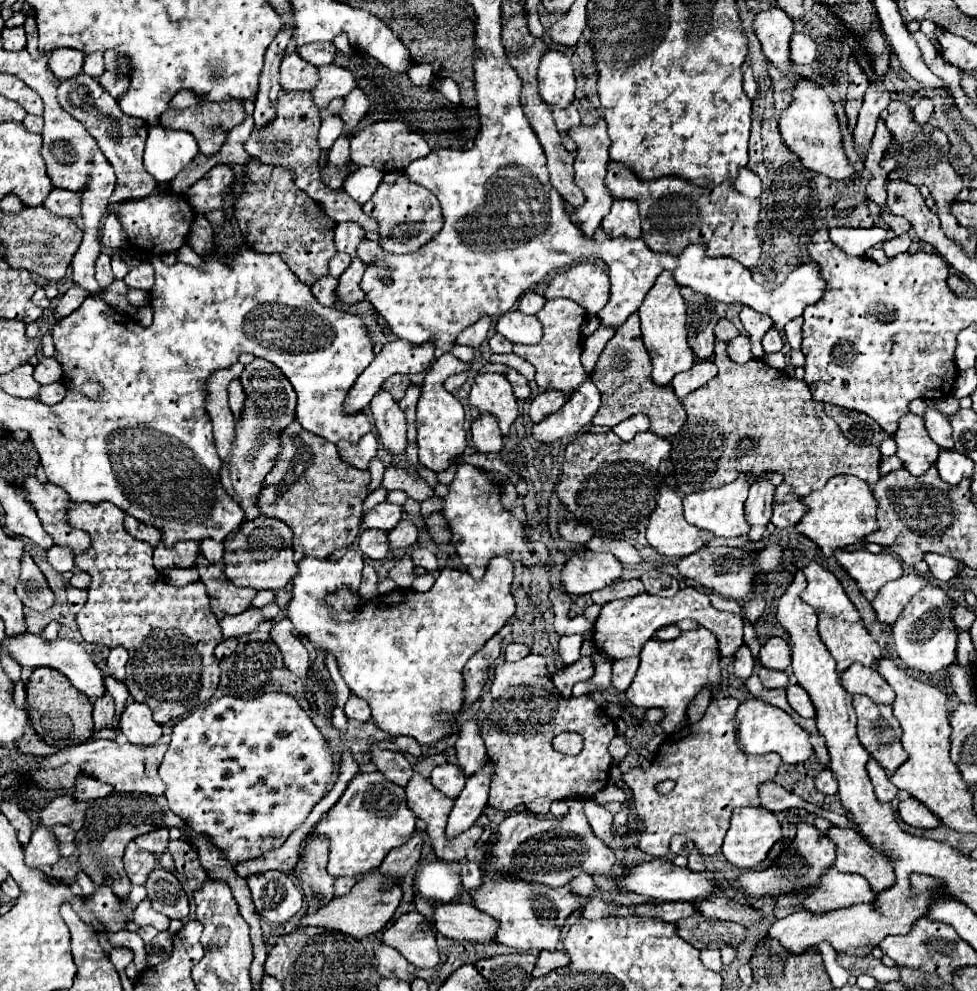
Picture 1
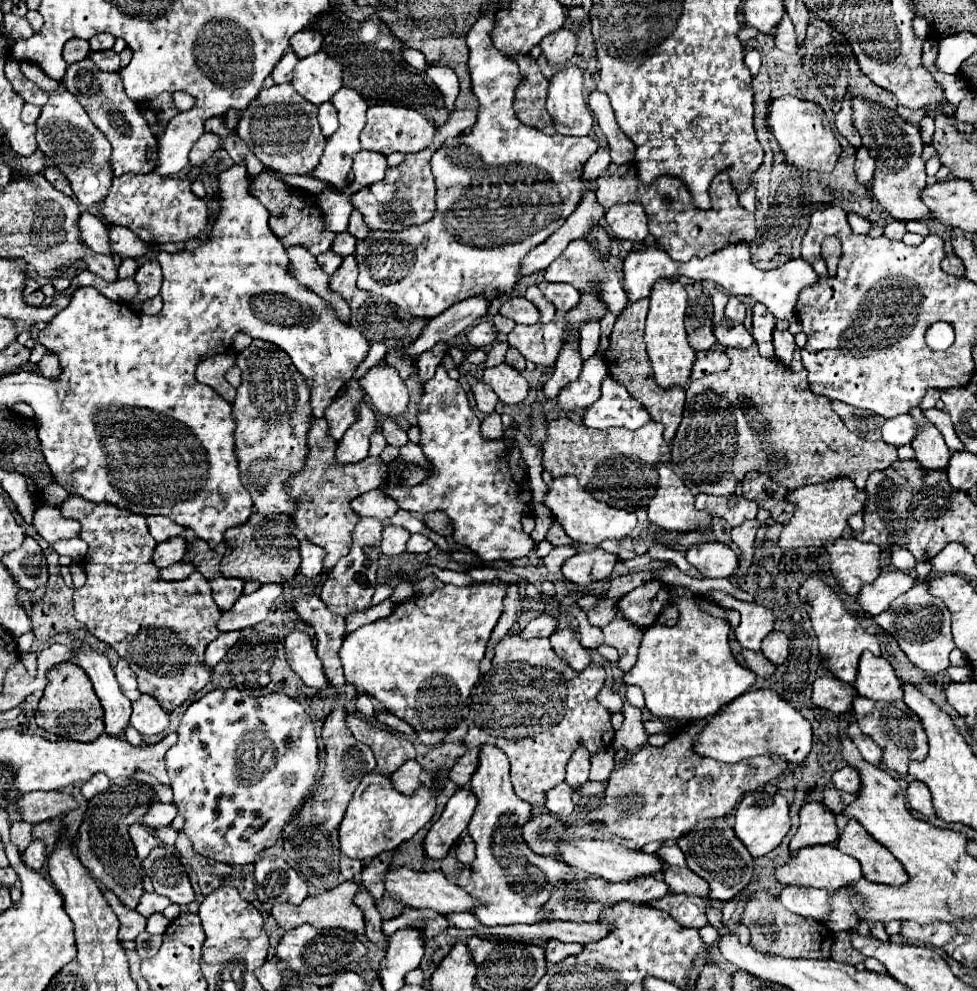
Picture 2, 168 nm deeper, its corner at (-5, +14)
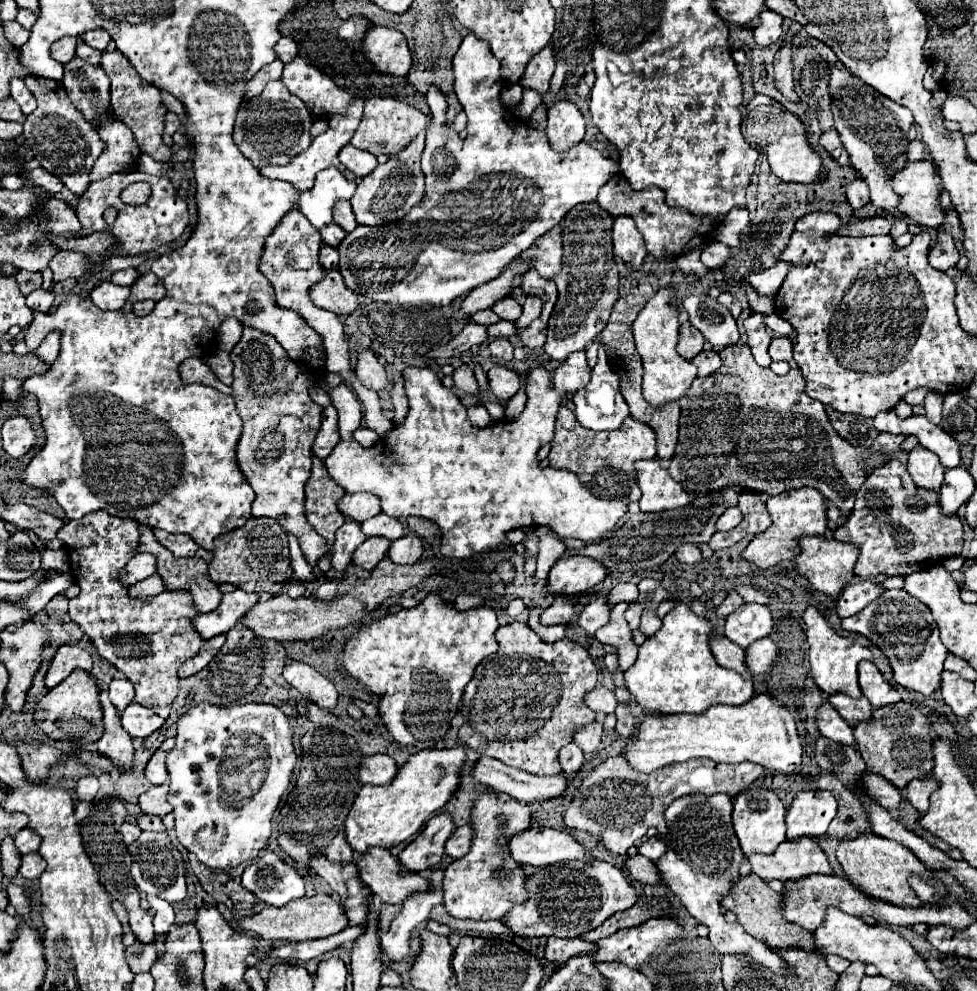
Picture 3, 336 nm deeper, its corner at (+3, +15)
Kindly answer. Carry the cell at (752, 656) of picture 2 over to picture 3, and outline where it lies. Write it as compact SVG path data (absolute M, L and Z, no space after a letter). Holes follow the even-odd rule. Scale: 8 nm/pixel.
M713 638L709 642L709 646L711 646L711 652L713 652L719 666L735 670L739 674L747 672L747 668L745 668L745 650L741 646L733 644L729 638Z

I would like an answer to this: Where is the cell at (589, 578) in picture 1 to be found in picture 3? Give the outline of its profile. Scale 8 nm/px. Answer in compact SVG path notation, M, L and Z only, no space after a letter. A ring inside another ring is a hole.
M565 556L551 568L545 594L581 594L605 580L605 576L607 570L601 568L601 562L585 556Z

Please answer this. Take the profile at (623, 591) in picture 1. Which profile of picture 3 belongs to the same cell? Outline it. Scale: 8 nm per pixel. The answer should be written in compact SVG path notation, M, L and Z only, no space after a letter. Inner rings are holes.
M625 582L625 584L617 584L608 594L608 602L611 605L617 602L635 602L637 600L637 584L633 582Z

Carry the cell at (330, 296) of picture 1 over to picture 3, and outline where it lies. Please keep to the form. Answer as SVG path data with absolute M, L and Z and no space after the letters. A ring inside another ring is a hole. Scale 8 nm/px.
M323 244L323 246L321 246L321 252L319 252L319 258L321 258L321 264L323 264L323 268L327 268L327 270L335 268L335 266L337 266L337 260L339 260L337 248Z

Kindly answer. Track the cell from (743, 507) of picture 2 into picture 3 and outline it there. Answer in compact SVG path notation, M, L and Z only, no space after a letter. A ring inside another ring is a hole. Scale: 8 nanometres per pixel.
M727 508L725 514L717 520L715 528L717 528L717 532L729 532L729 530L735 528L741 520L743 520L743 514L741 514L739 508Z

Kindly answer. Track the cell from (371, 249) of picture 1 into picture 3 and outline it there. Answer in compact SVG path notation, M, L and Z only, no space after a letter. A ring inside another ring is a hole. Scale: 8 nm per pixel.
M337 200L333 206L333 220L345 230L345 232L353 232L357 226L357 220L353 216L351 204L349 200Z

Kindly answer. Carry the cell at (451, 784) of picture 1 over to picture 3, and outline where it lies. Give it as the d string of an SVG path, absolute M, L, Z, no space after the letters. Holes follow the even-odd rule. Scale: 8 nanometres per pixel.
M481 756L481 760L475 764L473 776L481 782L491 786L497 792L509 794L511 798L519 800L519 802L535 802L535 800L549 800L549 798L559 798L565 788L567 782L563 780L563 776L533 776L529 772L505 766L499 760L493 758L485 758Z

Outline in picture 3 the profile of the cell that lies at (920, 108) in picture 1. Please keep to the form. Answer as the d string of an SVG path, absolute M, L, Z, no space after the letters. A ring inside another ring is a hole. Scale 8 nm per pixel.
M913 140L913 142L909 144L905 156L907 156L907 160L915 162L915 160L923 160L923 158L927 156L927 152L925 152L925 146L923 146L919 140Z

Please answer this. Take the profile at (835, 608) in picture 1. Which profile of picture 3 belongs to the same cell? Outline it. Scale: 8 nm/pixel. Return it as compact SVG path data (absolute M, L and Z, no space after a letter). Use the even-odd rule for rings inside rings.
M813 606L807 608L807 612L803 614L803 620L807 628L805 632L807 632L807 642L809 642L809 662L811 662L811 674L813 674L815 684L825 694L847 694L851 698L859 698L861 688L857 684L857 664L861 660L871 660L873 658L871 650L855 644L849 638L841 638L819 614L819 610Z

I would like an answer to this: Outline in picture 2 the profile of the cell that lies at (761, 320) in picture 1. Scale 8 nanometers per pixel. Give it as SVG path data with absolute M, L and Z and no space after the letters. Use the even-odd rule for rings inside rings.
M755 303L753 307L753 337L755 343L759 347L759 353L763 357L775 357L773 351L773 341L771 341L771 333L775 329L775 317L769 313L769 309L765 309L765 305Z

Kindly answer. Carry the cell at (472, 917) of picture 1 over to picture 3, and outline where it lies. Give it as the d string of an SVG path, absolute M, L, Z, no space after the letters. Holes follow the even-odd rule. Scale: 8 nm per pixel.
M369 848L363 852L357 870L363 884L387 904L401 904L409 894L429 888L429 882L421 874L403 872L399 860L385 848Z

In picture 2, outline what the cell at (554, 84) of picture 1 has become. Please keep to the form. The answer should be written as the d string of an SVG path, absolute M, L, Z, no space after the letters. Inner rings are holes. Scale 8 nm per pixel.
M565 65L549 79L547 111L557 133L577 137L589 135L593 113L589 111L583 97L583 79L579 67Z

